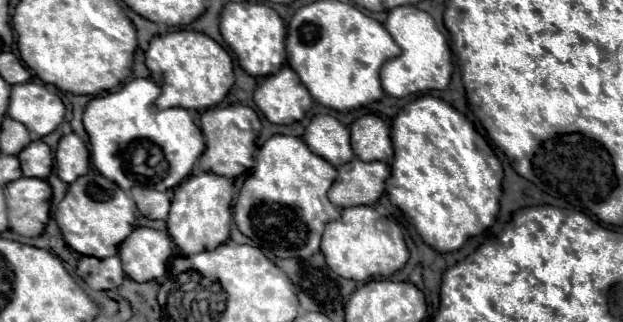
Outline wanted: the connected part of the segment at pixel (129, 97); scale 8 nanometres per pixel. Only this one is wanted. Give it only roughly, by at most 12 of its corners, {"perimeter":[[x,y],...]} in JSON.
{"perimeter":[[132,79],[86,105],[92,163],[124,191],[132,139],[162,149],[160,191],[188,177],[204,137],[186,109],[152,109],[160,87]]}

